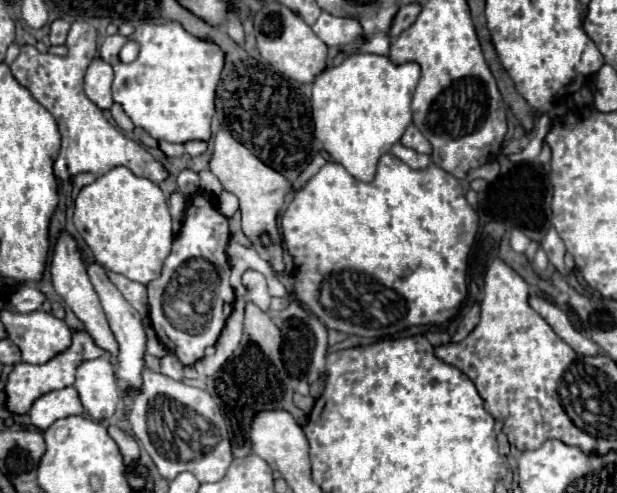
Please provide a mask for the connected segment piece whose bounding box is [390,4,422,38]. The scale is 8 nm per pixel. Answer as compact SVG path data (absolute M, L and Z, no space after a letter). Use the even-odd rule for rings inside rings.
M406 4L406 6L402 6L402 8L400 8L400 12L396 14L394 24L392 24L392 30L390 30L392 38L396 38L402 30L410 28L410 26L416 22L416 18L418 18L418 14L420 14L420 10L422 10L422 6L420 6L420 4Z

